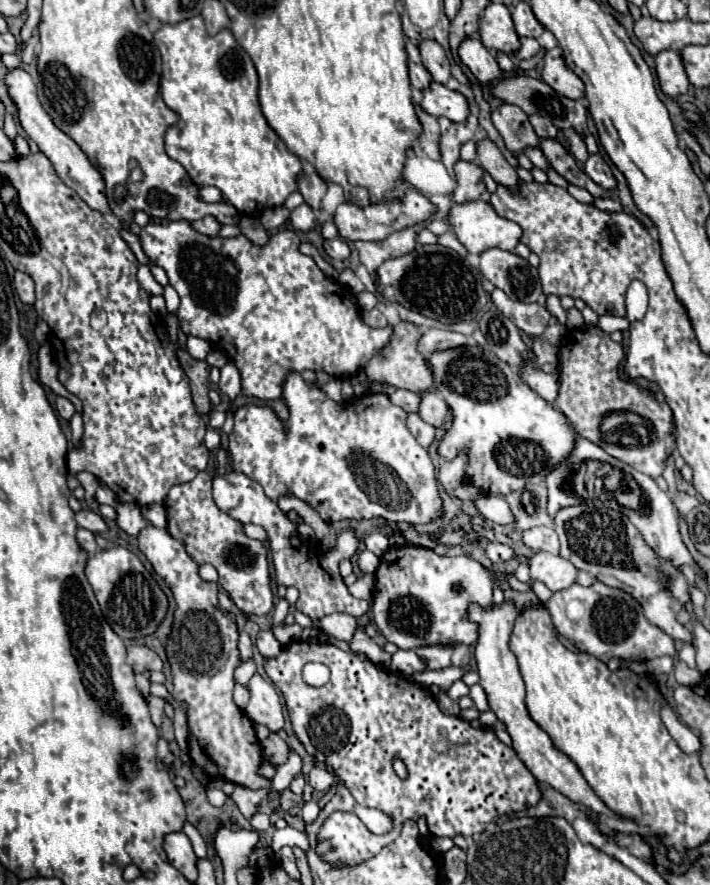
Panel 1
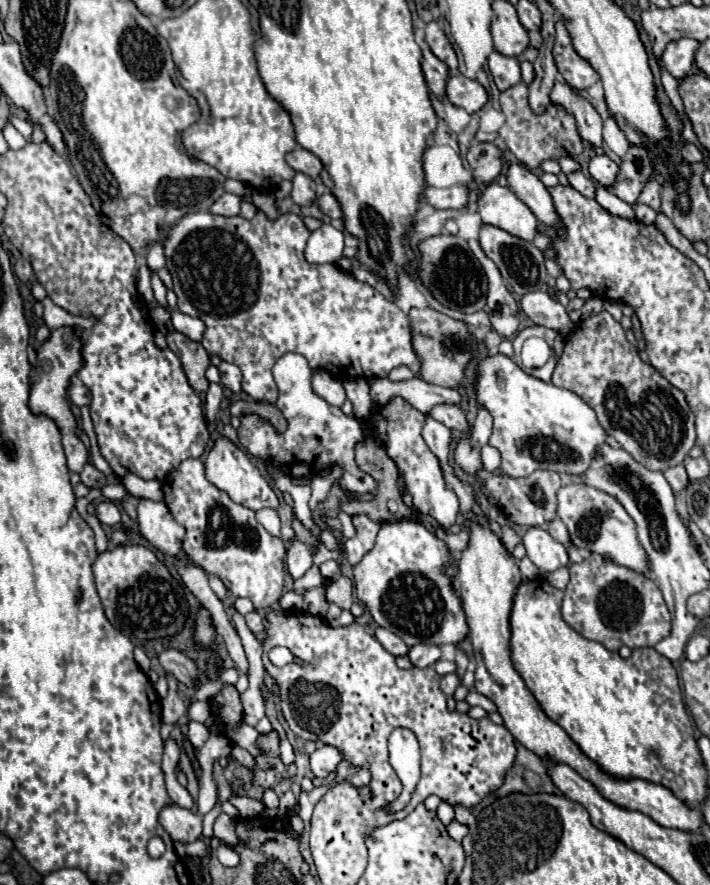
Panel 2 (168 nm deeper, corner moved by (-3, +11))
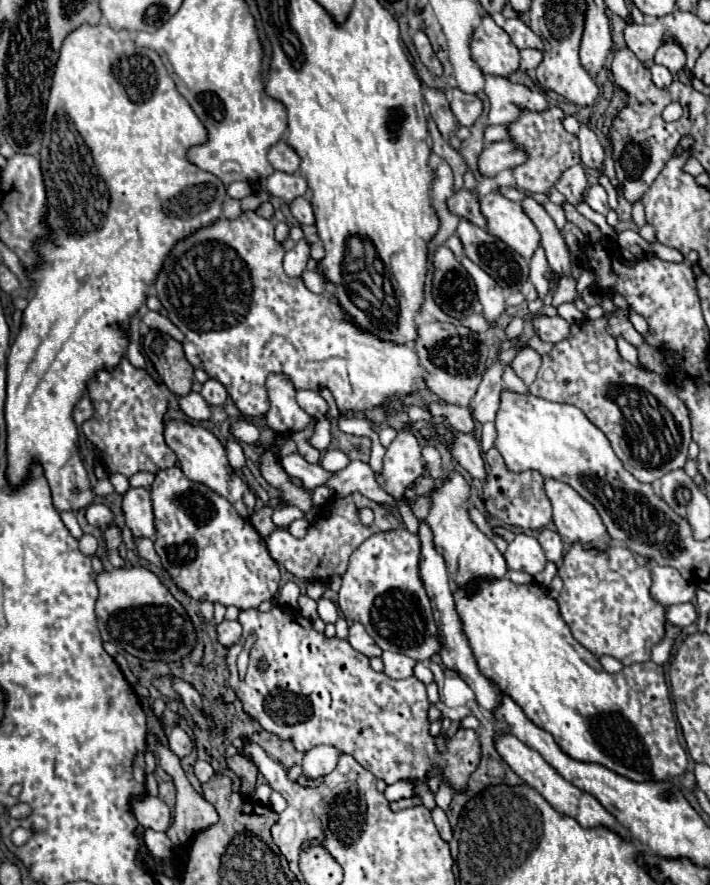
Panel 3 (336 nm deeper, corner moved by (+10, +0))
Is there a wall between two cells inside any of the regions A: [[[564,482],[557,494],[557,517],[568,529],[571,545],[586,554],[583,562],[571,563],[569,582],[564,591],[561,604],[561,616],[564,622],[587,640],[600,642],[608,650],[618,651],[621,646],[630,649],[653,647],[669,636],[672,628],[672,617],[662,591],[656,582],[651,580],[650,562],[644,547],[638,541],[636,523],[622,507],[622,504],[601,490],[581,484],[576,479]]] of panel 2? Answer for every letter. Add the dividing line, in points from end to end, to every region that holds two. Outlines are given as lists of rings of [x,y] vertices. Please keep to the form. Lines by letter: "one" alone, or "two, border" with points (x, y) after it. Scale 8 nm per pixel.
A: two, border (588, 555), (590, 553), (599, 553), (620, 565), (650, 577)

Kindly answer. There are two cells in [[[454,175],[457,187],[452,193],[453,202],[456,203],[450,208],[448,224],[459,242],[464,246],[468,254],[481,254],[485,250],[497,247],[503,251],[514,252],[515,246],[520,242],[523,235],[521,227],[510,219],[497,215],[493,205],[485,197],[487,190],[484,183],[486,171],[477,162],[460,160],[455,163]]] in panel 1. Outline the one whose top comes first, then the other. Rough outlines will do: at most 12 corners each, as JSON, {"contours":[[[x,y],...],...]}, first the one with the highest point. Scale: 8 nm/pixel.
{"contours":[[[460,160],[452,193],[461,204],[485,197],[481,165]],[[487,197],[455,204],[447,222],[468,254],[514,252],[523,231]]]}

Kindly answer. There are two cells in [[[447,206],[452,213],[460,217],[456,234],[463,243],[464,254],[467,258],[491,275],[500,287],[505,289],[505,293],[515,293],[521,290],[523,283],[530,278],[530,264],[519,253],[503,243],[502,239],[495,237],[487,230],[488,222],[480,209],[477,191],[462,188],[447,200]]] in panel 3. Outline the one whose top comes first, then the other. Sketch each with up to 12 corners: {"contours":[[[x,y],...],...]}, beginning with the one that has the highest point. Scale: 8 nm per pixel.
{"contours":[[[462,188],[447,200],[455,215],[487,230],[477,191]],[[460,218],[467,258],[505,293],[521,290],[530,264],[502,239]]]}

